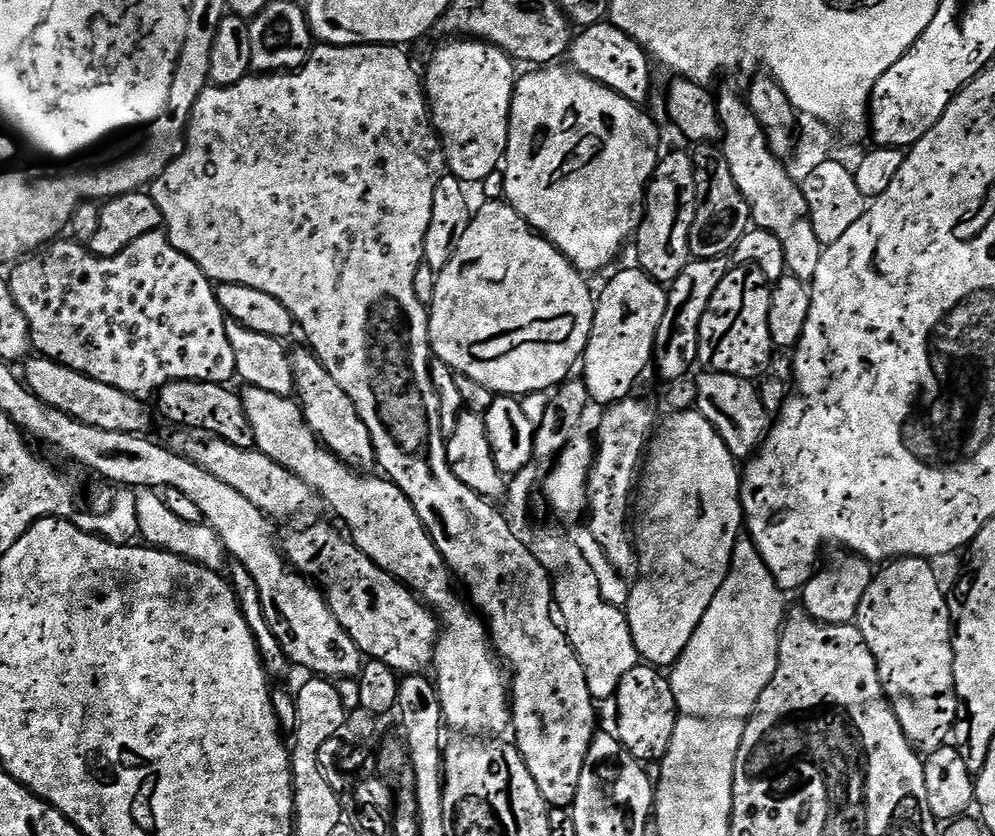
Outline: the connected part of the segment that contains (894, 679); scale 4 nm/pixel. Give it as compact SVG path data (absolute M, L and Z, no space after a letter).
M905 556L885 563L884 568L873 575L866 594L856 611L855 625L860 629L870 654L878 666L878 678L884 687L886 698L902 726L902 734L921 754L945 747L948 735L954 732L958 706L954 686L954 650L952 649L952 615L948 609L948 597L938 590L934 571L929 561L919 556Z

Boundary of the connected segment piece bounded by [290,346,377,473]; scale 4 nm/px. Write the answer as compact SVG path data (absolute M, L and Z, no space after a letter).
M293 347L290 355L296 383L294 396L317 440L348 468L355 468L357 472L363 473L375 469L377 463L374 442L370 438L370 430L366 430L366 422L362 422L354 402L350 402L350 394L346 394L346 390L342 390L342 386L338 386L338 382L330 378L330 370L322 366L322 362L311 348Z

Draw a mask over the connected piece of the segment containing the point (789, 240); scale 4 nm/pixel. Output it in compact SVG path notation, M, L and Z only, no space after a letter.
M736 92L719 93L716 105L724 127L724 157L730 166L730 174L734 174L738 190L746 198L751 223L774 234L774 238L782 242L787 275L811 282L818 271L818 262L822 262L825 245L818 242L818 234L814 234L814 226L807 219L808 207L803 187L792 181L791 174L784 169L785 161L778 159L770 150L758 118L754 118L747 99L741 93L740 96Z

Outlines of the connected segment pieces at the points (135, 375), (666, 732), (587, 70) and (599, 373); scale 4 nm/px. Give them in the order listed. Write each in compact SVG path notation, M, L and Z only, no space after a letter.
M163 231L142 234L138 242L130 242L122 254L113 256L96 256L83 243L77 243L72 238L57 238L51 244L39 249L35 254L19 261L11 269L12 276L7 277L9 290L12 291L14 302L18 310L25 315L31 336L31 347L36 348L41 357L57 360L68 368L78 370L98 382L106 382L106 386L114 386L126 394L145 402L151 401L156 393L162 390L170 382L179 380L193 380L194 382L214 382L215 384L227 385L228 379L236 376L236 363L234 362L234 346L230 346L230 338L226 338L226 317L224 311L218 306L216 289L213 281L182 250L178 250L169 242Z
M639 662L628 674L623 675L614 695L616 702L616 728L614 734L623 748L641 762L659 762L670 750L670 738L674 738L677 711L672 681L661 669Z
M601 22L577 31L572 46L568 49L567 59L571 67L586 78L597 80L599 84L622 94L630 102L647 105L648 95L652 92L652 68L648 65L650 56L632 36L618 30L618 26Z
M639 266L614 273L608 285L598 292L594 322L582 357L582 379L593 405L617 404L635 393L632 391L640 375L653 363L658 326L662 326L667 301L668 288L647 276Z

